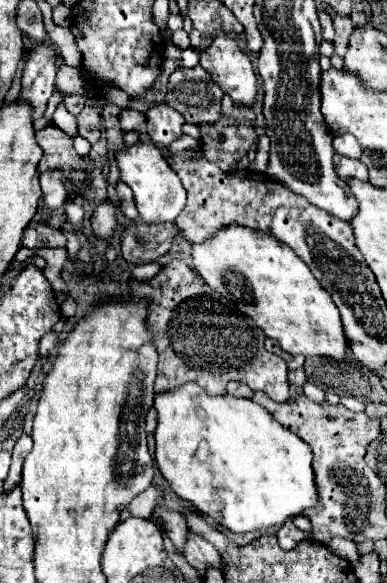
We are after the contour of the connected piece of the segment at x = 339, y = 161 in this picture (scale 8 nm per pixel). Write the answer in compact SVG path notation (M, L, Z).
M336 155L334 159L334 169L338 173L340 179L350 179L350 177L356 177L360 181L368 181L368 169L362 161L356 161L356 159L344 159L340 155Z

